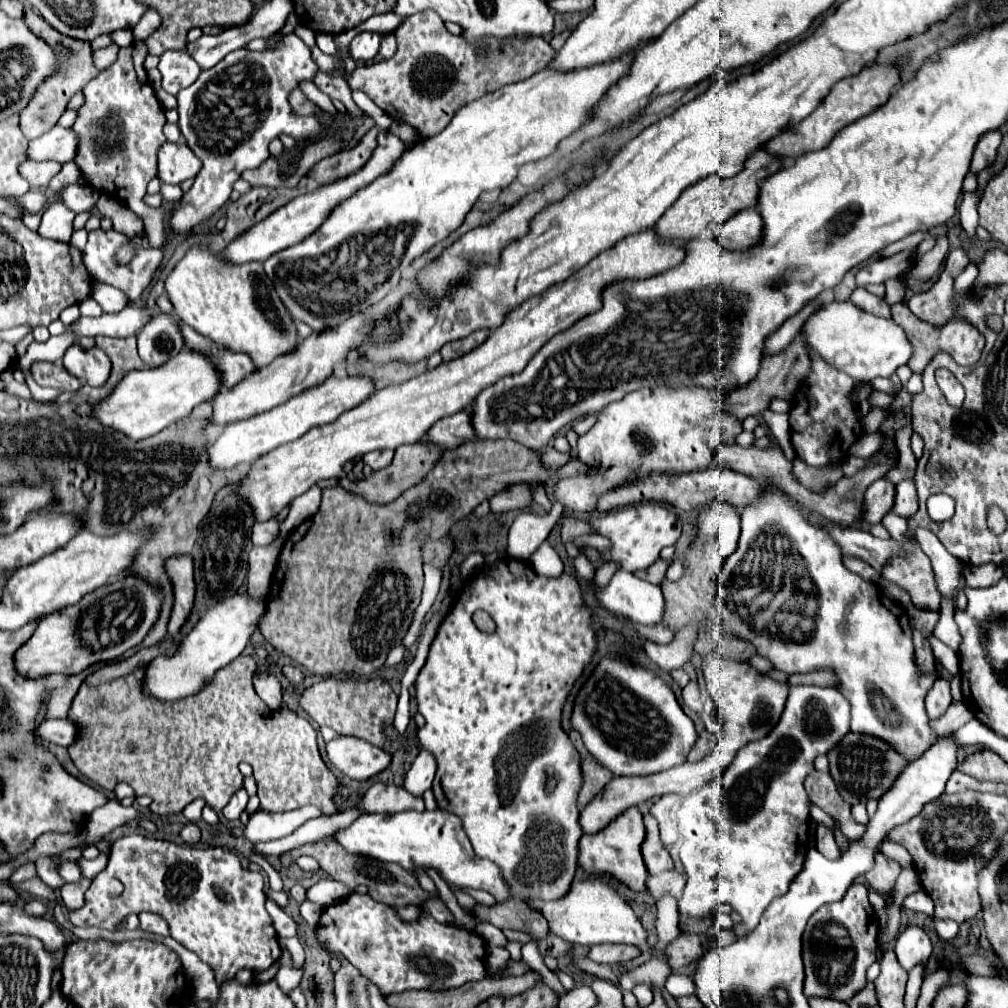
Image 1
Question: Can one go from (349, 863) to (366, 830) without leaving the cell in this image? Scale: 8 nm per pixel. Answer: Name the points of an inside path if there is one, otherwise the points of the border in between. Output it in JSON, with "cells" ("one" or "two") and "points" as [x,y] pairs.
{"cells":"two","points":[[332,836],[332,840],[337,845],[342,846],[347,853],[375,858],[380,862],[396,863],[406,870],[413,871]]}

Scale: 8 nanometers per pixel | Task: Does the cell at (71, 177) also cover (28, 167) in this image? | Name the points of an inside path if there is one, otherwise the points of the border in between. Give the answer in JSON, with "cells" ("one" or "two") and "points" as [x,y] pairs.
{"cells":"two","points":[[48,190],[52,178],[54,178],[54,176],[56,176],[56,174],[60,172],[63,165]]}

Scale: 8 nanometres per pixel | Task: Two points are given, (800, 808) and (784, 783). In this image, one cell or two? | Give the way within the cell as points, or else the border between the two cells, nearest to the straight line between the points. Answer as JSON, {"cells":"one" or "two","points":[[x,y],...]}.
{"cells":"one","points":[[795,797]]}

